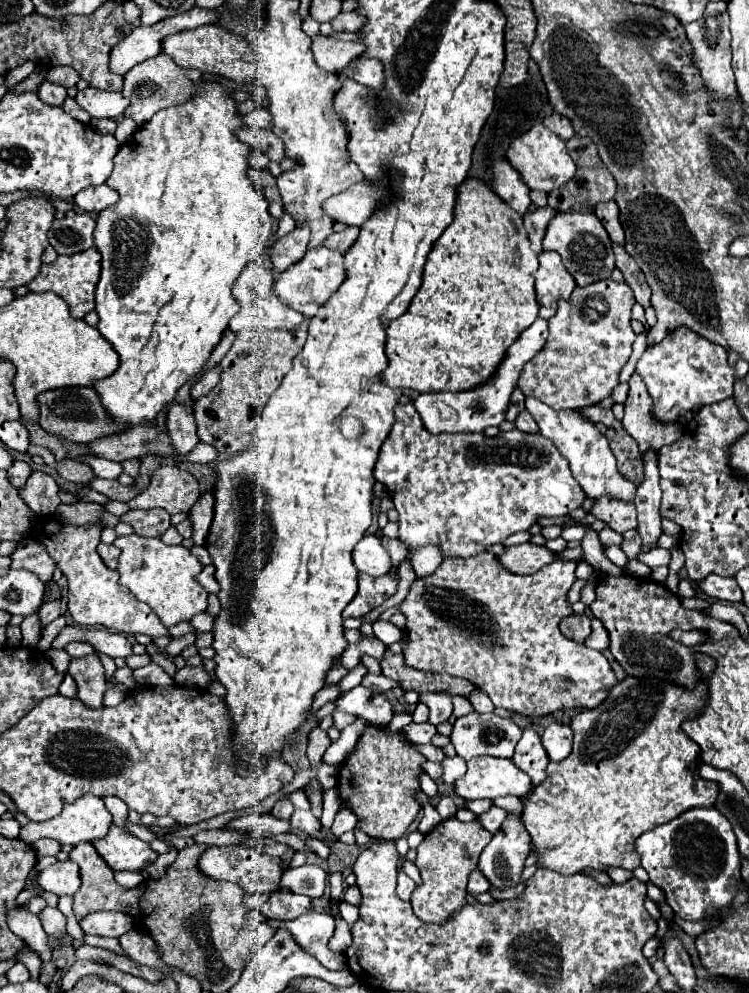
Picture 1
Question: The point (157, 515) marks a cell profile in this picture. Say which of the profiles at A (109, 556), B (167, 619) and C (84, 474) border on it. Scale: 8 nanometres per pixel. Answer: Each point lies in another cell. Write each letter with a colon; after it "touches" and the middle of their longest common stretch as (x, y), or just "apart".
A: apart
B: touches (144, 535)
C: apart

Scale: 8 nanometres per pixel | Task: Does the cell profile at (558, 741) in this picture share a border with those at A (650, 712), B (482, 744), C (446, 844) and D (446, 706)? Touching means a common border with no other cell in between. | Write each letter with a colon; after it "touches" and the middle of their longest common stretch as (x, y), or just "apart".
A: touches (571, 746)
B: apart
C: apart
D: apart

